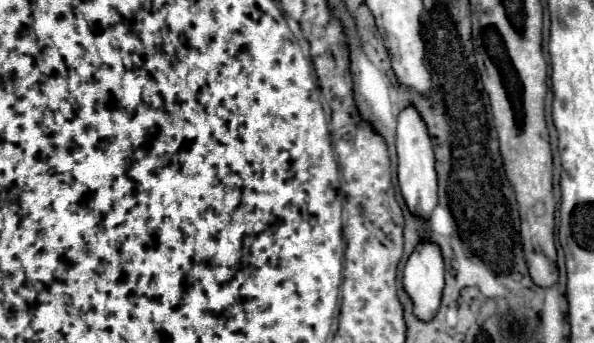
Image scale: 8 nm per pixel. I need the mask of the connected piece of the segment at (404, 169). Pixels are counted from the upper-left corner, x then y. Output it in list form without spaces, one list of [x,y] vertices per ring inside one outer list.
[[[408,105],[398,115],[398,137],[396,137],[396,151],[398,151],[398,181],[402,197],[408,209],[414,215],[430,217],[432,209],[438,203],[436,197],[436,171],[434,171],[434,147],[428,139],[426,123],[420,119],[420,113],[414,105]]]

